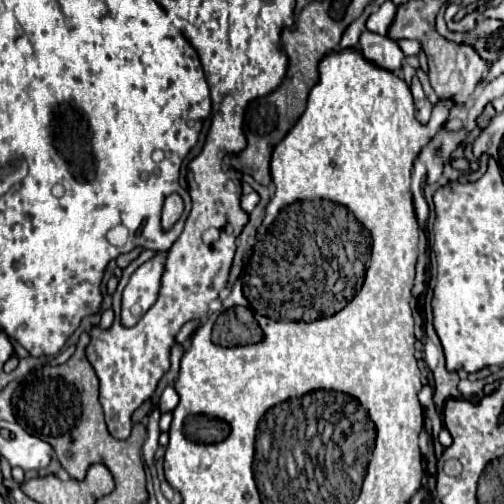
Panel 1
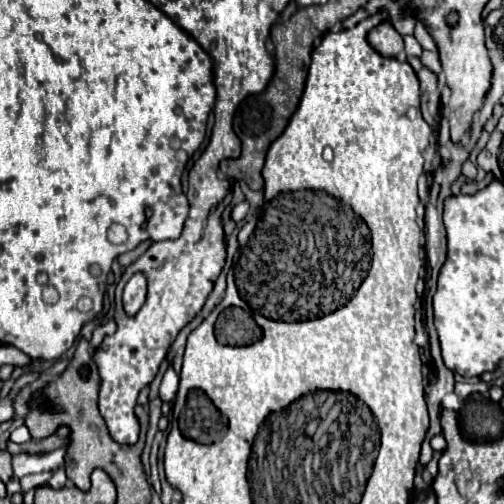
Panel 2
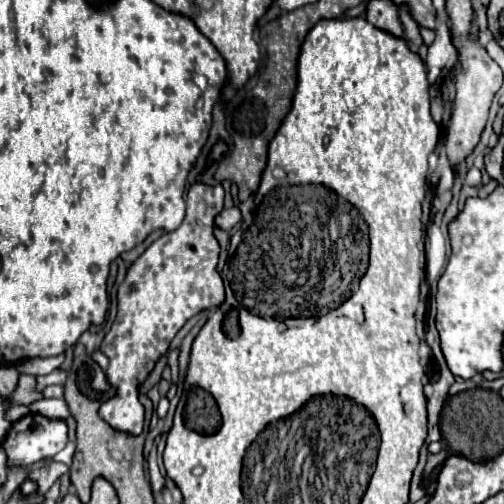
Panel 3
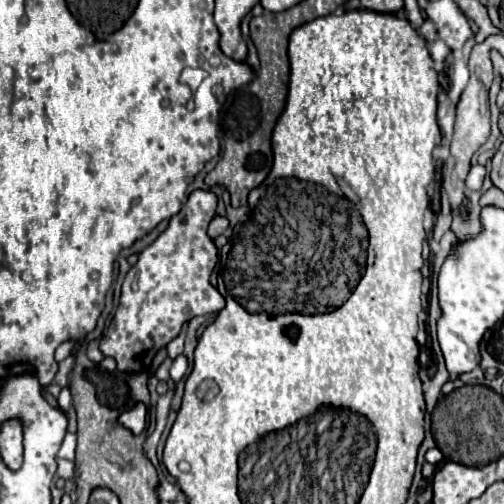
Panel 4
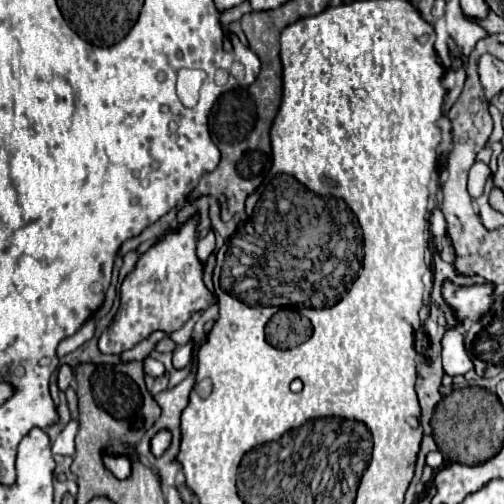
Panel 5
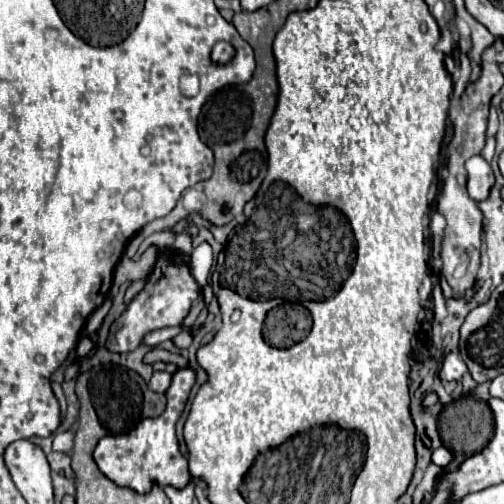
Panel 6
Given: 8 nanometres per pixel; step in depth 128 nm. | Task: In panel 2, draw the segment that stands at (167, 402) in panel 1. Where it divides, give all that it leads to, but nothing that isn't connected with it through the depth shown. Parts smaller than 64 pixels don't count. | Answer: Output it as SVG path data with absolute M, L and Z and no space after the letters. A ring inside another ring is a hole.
M168 366L166 374L162 378L162 384L160 384L160 400L170 402L176 396L176 390L178 390L178 374L172 366Z

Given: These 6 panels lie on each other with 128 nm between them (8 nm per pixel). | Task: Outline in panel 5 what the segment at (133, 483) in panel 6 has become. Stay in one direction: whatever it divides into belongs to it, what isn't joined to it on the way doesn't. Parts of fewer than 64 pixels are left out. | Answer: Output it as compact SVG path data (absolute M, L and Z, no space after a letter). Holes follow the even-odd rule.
M160 430L150 442L150 448L152 448L154 456L160 456L168 446L170 446L170 432L168 430ZM104 456L104 464L106 468L116 476L116 478L128 478L130 476L130 470L132 470L132 464L128 460L128 456Z

